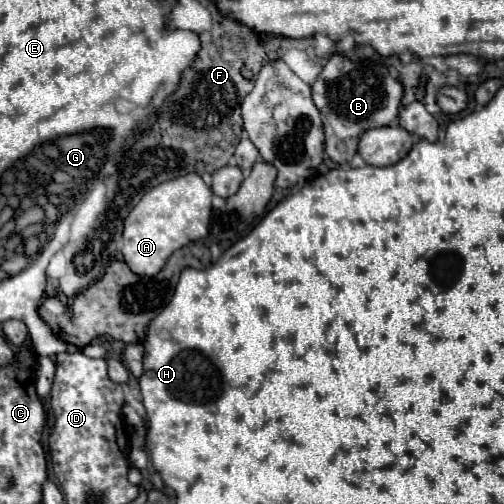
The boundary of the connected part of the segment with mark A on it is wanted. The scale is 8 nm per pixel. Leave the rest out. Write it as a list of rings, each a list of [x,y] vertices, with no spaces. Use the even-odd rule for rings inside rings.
[[[196,173],[170,179],[158,187],[152,187],[142,195],[138,205],[124,221],[122,255],[128,267],[144,277],[156,275],[166,259],[180,247],[198,241],[208,235],[212,215],[212,191]]]

